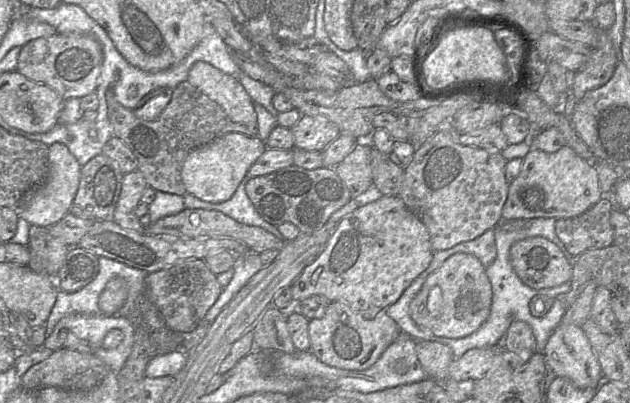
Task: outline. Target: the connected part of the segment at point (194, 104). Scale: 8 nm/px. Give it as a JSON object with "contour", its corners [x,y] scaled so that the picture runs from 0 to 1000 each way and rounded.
{"contour":[[[298,201],[283,208],[271,223],[271,246],[265,263],[248,295],[238,300],[217,293],[213,273],[189,258],[181,241],[178,221],[168,226],[168,251],[171,293],[179,315],[181,340],[189,342],[213,380],[219,402],[217,422],[225,429],[235,462],[248,474],[281,481],[286,486],[295,481],[297,474],[289,449],[287,422],[295,387],[305,372],[367,328],[410,340],[408,303],[395,310],[371,303],[346,256],[333,246],[327,233]]]}

